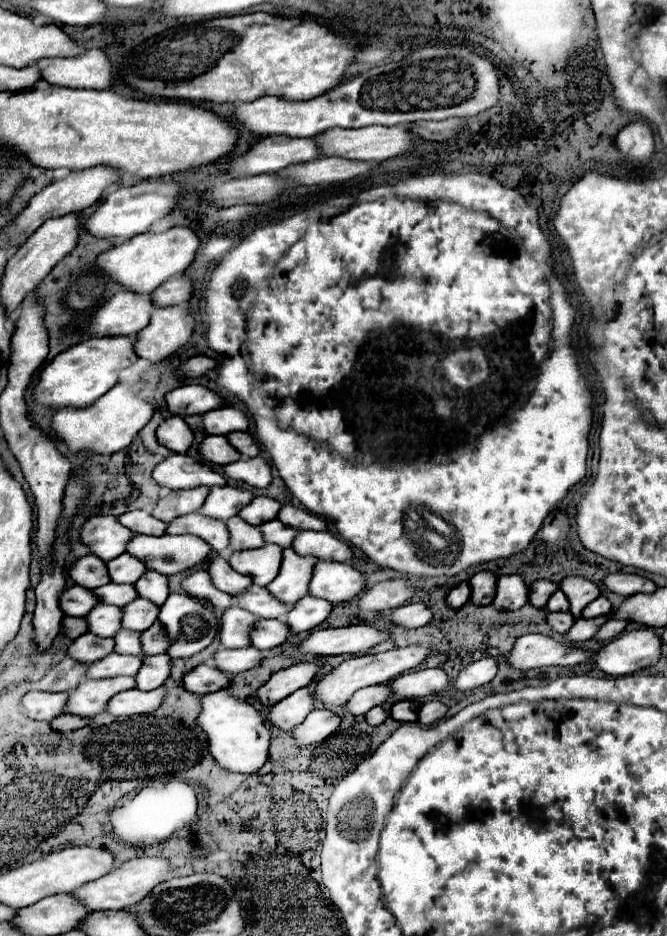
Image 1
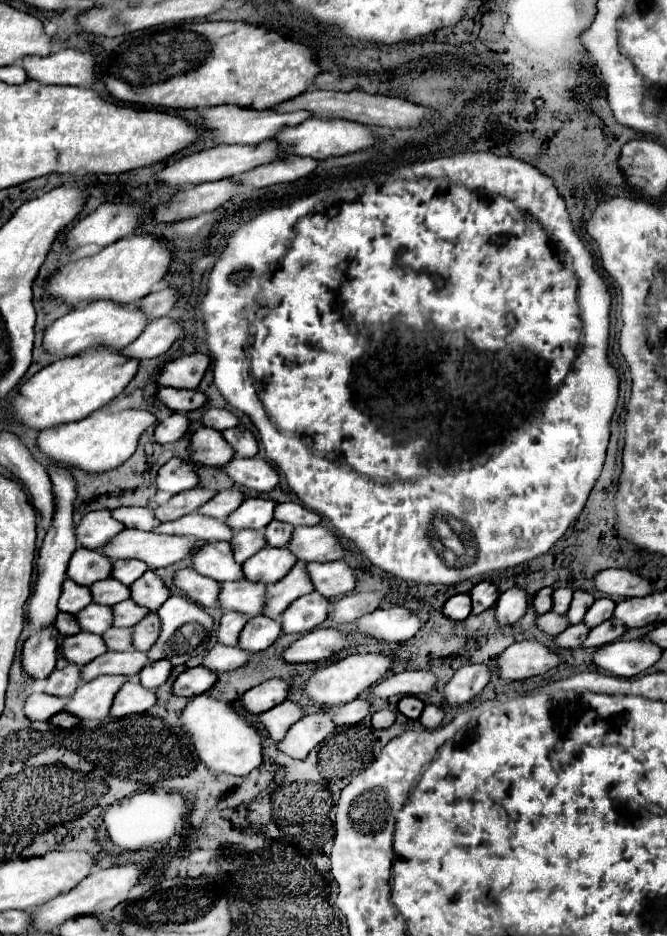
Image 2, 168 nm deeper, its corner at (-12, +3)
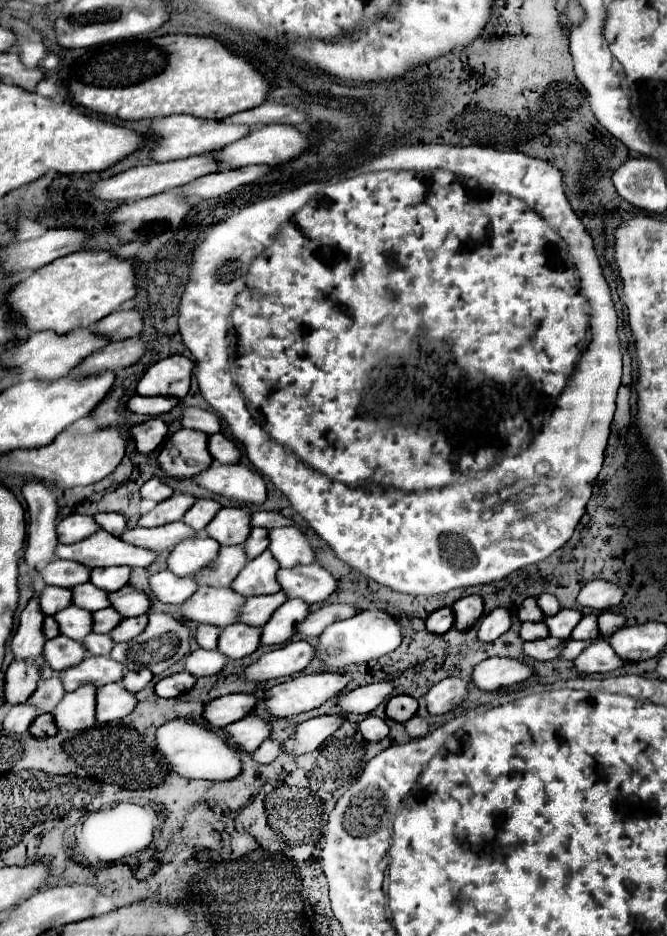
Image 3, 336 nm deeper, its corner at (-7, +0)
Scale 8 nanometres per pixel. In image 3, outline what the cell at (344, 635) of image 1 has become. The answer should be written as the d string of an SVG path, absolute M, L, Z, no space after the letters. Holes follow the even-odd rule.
M291 641L281 649L261 655L241 673L241 679L251 683L263 683L277 677L289 677L301 673L313 657L315 657L313 645L309 645L307 641Z

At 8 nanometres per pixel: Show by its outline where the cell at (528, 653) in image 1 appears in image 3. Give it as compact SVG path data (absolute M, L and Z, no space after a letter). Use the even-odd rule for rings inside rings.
M489 657L473 669L473 683L479 689L495 691L519 681L525 681L531 675L531 667L517 659Z

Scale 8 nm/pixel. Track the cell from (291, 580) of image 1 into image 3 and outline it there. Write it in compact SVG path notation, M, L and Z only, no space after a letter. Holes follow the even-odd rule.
M279 591L275 595L257 595L257 597L247 597L241 611L239 611L239 623L251 625L251 627L261 627L269 621L273 611L283 605L287 597Z

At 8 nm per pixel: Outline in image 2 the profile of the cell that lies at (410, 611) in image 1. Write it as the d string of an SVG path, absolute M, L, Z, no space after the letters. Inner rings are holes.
M400 606L386 610L378 608L372 614L360 618L356 624L362 634L370 634L386 642L404 642L422 628L422 620L414 612Z

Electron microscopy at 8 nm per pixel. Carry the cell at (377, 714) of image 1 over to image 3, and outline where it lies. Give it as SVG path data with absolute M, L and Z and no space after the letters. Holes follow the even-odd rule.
M369 715L369 717L365 717L361 721L361 733L363 733L365 741L381 741L381 739L387 737L389 727L387 727L387 723L383 719Z

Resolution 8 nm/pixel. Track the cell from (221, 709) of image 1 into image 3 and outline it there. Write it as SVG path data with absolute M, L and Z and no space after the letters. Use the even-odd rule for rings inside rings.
M173 719L157 729L155 737L159 753L165 757L167 767L187 779L209 779L209 781L227 781L241 773L239 753L231 749L217 733L209 731L203 725L195 725L187 719Z

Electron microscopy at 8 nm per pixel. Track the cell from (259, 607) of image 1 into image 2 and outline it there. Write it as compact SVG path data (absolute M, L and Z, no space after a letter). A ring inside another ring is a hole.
M250 580L224 582L218 606L226 612L228 610L242 612L248 618L260 616L264 612L264 602L266 602L264 594L266 594L266 584L262 582L250 582Z

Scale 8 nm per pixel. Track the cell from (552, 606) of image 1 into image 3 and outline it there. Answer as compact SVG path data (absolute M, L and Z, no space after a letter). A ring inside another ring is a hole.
M549 593L539 595L539 597L537 597L537 603L539 603L539 609L541 609L547 617L549 617L549 615L557 615L557 611L561 609L557 597L555 597L555 595L549 595Z

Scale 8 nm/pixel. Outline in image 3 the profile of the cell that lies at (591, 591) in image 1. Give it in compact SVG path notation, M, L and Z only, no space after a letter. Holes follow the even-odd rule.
M561 609L555 617L545 617L545 625L549 629L549 635L561 641L567 641L571 637L571 631L581 621L583 613L579 609Z

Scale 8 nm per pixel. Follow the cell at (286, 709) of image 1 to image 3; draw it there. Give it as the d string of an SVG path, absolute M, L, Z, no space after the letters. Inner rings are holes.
M247 715L241 721L227 725L225 733L233 745L247 753L253 753L269 737L269 721L265 721L263 717Z

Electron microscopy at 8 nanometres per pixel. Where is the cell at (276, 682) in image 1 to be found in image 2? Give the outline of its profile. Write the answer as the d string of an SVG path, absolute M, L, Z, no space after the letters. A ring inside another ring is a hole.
M272 678L272 680L258 684L256 688L250 688L242 696L244 708L252 714L262 714L262 712L274 708L276 704L280 704L282 700L288 698L290 684L292 684L292 680L288 680L288 678Z

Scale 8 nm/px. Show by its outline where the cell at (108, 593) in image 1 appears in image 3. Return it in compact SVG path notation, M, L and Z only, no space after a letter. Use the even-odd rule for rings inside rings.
M83 583L83 585L77 585L73 591L73 605L81 607L81 609L87 609L91 613L95 613L99 607L83 607L83 605L107 605L109 599L107 599L107 593L97 589L95 585L91 583Z

